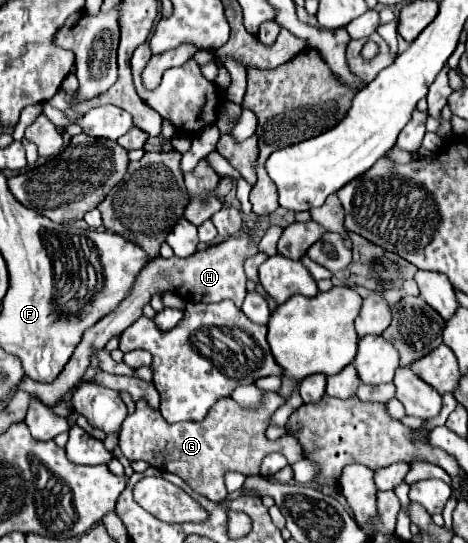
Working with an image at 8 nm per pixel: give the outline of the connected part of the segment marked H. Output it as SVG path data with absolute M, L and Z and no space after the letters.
M234 236L216 246L206 248L202 252L196 252L188 258L172 256L170 260L164 260L164 258L152 260L150 266L144 266L142 274L138 274L138 282L134 282L134 286L130 288L130 294L118 304L118 310L106 314L106 318L98 320L90 330L86 330L86 334L82 336L82 342L78 344L76 352L72 354L70 362L68 362L68 366L62 370L62 374L54 382L42 384L42 382L34 382L30 378L22 378L20 386L16 386L16 390L24 390L24 392L40 398L44 404L54 406L60 400L60 396L70 392L82 380L86 368L90 366L90 358L94 356L94 348L106 346L106 342L112 336L122 334L130 324L134 324L142 316L144 304L148 304L154 294L164 296L164 294L172 292L172 294L182 296L188 302L192 302L192 300L194 302L220 302L220 300L228 298L228 300L236 302L236 306L240 308L244 302L244 296L247 294L248 281L242 264L246 258L250 258L258 252L258 242L260 242L260 238L256 238L256 236Z

